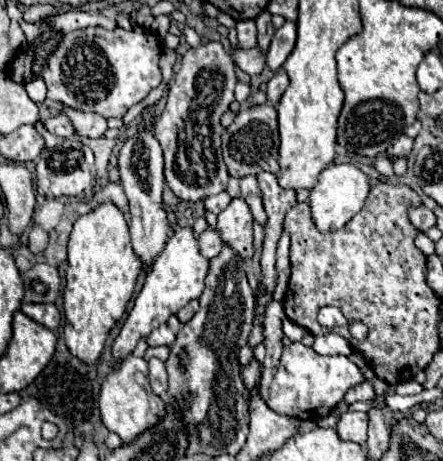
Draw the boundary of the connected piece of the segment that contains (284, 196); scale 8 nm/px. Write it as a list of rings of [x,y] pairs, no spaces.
[[[259,173],[259,187],[263,191],[263,205],[267,211],[267,225],[265,225],[265,241],[263,241],[263,285],[273,293],[275,289],[275,249],[281,235],[281,225],[285,213],[297,205],[297,193],[293,189],[283,189],[277,183],[273,173]]]

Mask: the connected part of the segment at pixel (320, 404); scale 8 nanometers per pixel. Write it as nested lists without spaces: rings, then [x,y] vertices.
[[[293,341],[291,345],[283,347],[281,363],[273,377],[267,405],[281,415],[317,421],[329,415],[335,409],[335,405],[343,401],[345,393],[363,381],[365,377],[359,371],[359,367],[351,363],[345,355],[323,357],[323,355],[317,355],[311,347],[305,347],[303,343]]]

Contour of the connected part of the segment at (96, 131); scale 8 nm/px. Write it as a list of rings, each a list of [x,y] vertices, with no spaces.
[[[63,107],[63,111],[69,121],[73,123],[73,129],[77,135],[85,137],[103,137],[107,131],[107,121],[97,113],[85,113],[85,111],[73,111],[73,107]]]

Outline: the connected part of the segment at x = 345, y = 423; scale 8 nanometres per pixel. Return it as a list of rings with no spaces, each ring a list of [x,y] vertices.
[[[347,411],[347,413],[339,415],[339,421],[337,421],[335,429],[337,429],[337,435],[343,441],[353,441],[353,443],[365,445],[365,439],[367,439],[367,415]]]

